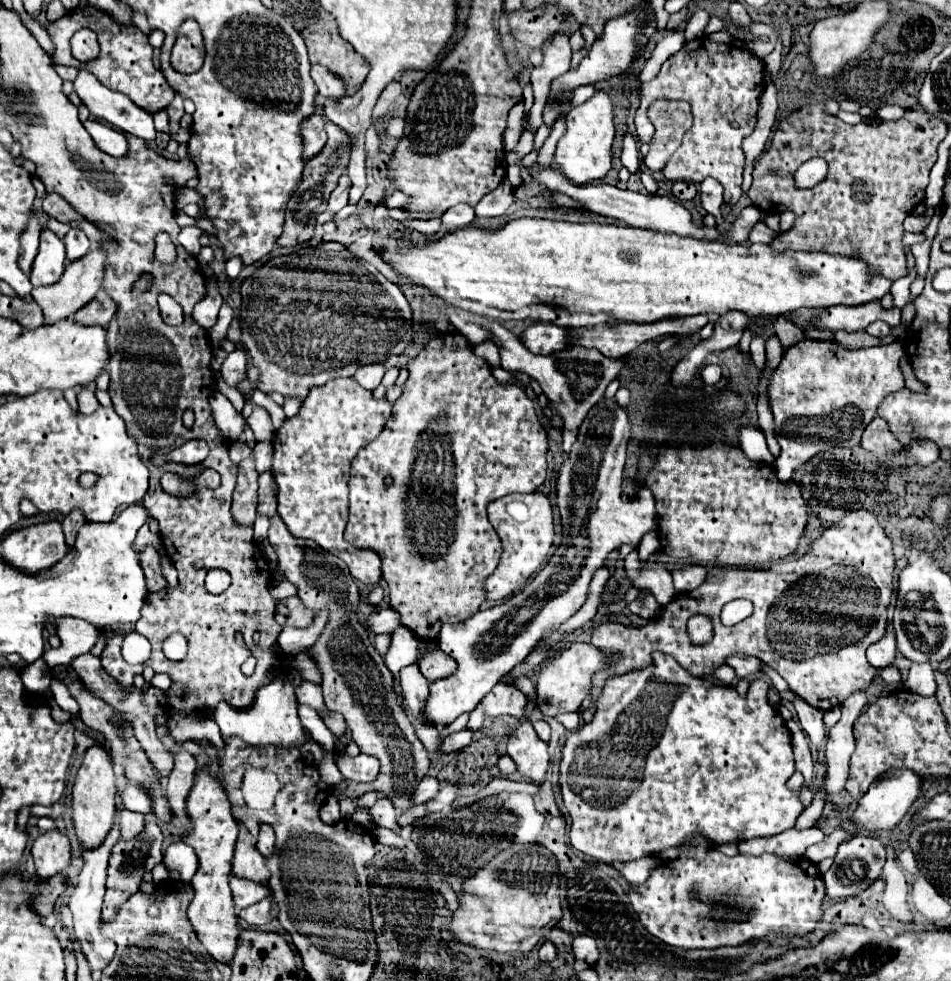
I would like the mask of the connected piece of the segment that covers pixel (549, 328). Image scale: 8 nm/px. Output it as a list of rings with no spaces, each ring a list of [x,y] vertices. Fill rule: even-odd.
[[[535,323],[523,333],[521,341],[529,351],[557,353],[557,351],[565,349],[565,345],[569,341],[569,333],[567,333],[567,329],[557,327],[553,323]]]

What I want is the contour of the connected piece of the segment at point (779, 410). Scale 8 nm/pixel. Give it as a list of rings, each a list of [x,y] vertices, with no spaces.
[[[801,341],[791,347],[781,365],[771,373],[769,383],[769,399],[771,411],[775,417],[775,433],[781,445],[781,455],[775,461],[775,471],[779,481],[789,481],[791,473],[805,465],[813,455],[831,449],[831,447],[855,447],[861,441],[863,429],[875,417],[877,405],[885,399],[885,395],[901,391],[905,387],[905,379],[899,367],[901,359],[901,343],[895,341],[891,345],[879,345],[869,349],[845,349],[835,341]]]

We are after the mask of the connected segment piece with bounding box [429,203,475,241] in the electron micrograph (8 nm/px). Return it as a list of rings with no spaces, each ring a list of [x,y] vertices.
[[[459,203],[459,205],[451,207],[451,209],[448,209],[442,215],[441,229],[439,229],[435,235],[431,235],[429,239],[431,239],[431,241],[433,241],[433,239],[441,239],[443,233],[449,233],[449,231],[455,229],[455,227],[467,227],[473,219],[475,219],[473,207],[469,207],[469,205],[465,205],[465,203]]]

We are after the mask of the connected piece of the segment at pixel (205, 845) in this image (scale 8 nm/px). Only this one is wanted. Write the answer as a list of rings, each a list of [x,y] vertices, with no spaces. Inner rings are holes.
[[[207,771],[195,775],[195,785],[187,799],[187,811],[193,827],[183,837],[183,841],[189,843],[199,857],[199,869],[191,881],[191,885],[195,887],[195,897],[189,903],[189,921],[193,923],[197,937],[205,945],[209,955],[215,961],[229,965],[239,939],[239,923],[229,889],[231,859],[239,829],[235,819],[231,817],[231,803],[225,795],[225,789],[221,787],[221,781],[217,777],[211,777]]]

